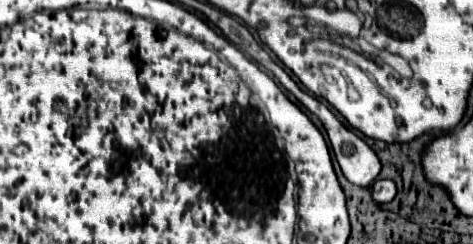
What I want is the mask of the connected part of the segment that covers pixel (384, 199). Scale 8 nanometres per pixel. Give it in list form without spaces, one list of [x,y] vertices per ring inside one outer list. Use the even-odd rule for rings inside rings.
[[[376,180],[372,186],[372,196],[378,204],[388,204],[396,196],[396,184],[392,180]]]

